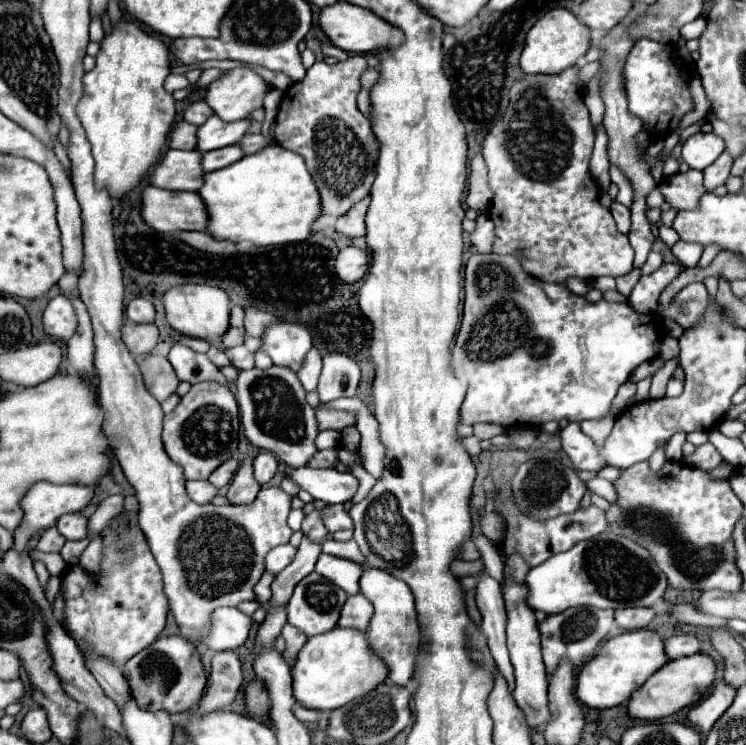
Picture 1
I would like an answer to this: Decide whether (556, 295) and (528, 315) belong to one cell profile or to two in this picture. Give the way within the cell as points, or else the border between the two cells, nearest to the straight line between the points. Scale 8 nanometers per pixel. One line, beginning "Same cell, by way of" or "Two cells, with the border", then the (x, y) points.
Same cell, by way of (563, 297), (551, 313)

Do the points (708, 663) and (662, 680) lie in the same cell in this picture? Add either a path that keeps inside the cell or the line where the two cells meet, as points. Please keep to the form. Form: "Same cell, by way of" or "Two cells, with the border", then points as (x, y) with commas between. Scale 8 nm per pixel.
Same cell, by way of (685, 672)

